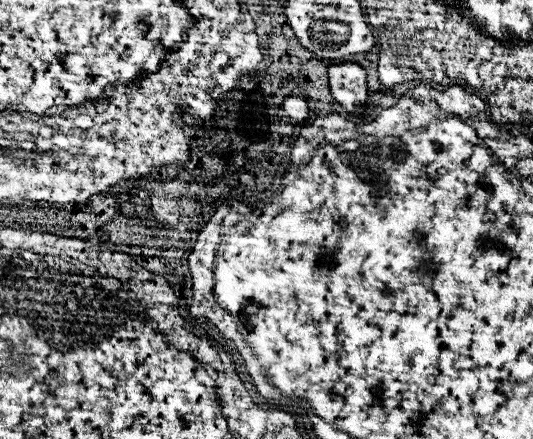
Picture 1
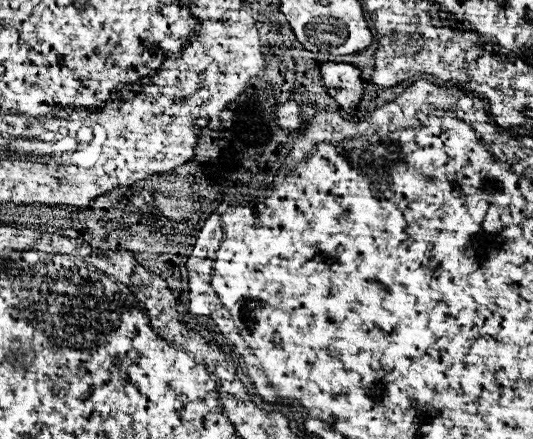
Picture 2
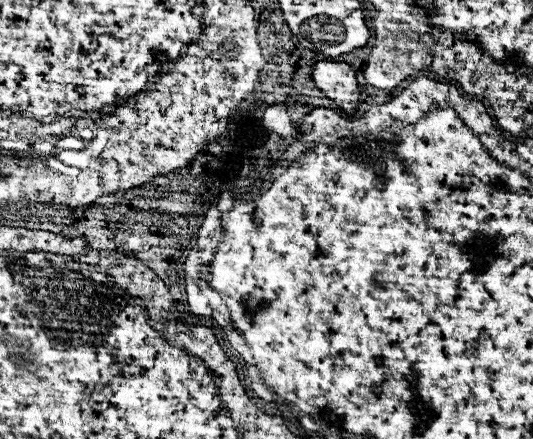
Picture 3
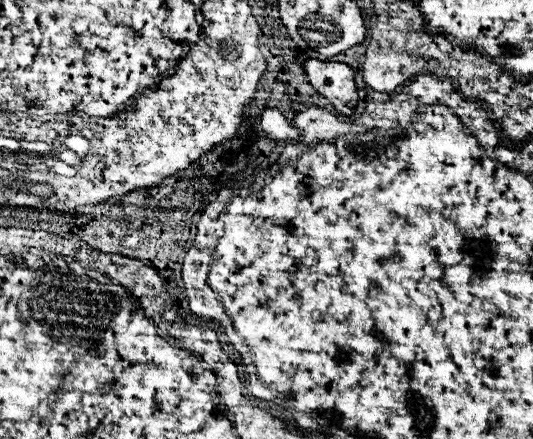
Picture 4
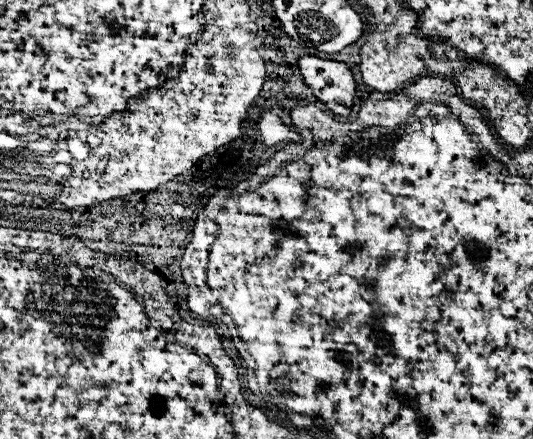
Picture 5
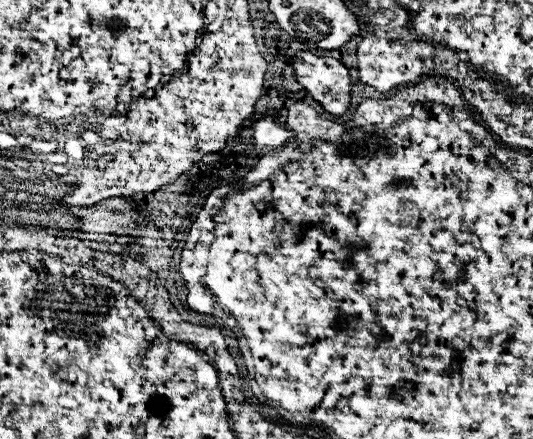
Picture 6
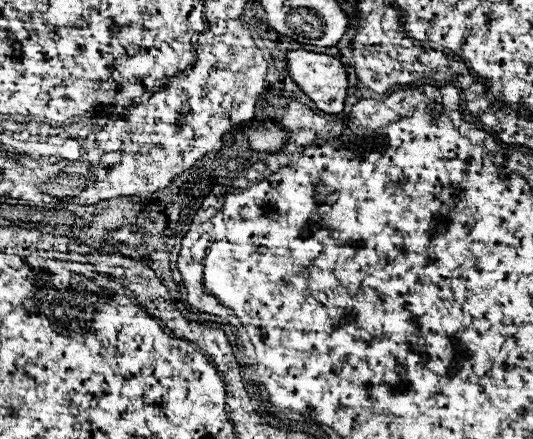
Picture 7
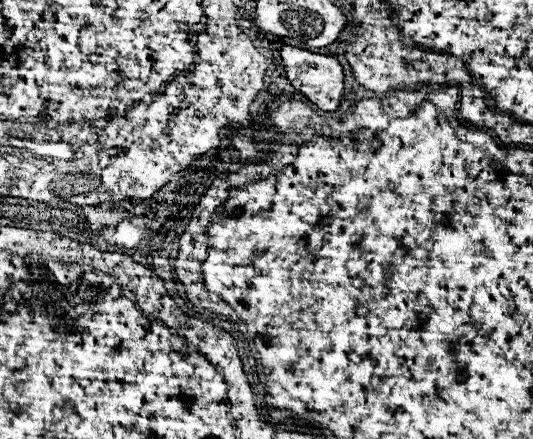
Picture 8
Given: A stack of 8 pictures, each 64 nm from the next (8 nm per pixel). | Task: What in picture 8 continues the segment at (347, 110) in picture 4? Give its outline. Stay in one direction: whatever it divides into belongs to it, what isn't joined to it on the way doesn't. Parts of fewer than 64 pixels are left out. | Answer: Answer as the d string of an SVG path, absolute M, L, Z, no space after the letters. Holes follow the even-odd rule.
M284 46L280 54L282 54L282 60L286 64L288 80L298 92L308 96L310 102L314 102L324 112L338 110L340 100L342 100L342 92L344 92L344 72L342 72L340 62L334 56L314 54L308 50L294 48L294 46Z

